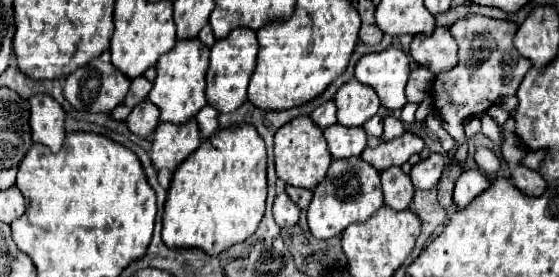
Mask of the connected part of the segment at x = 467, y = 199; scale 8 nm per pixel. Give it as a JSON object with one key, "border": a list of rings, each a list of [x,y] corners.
{"border":[[[478,168],[464,170],[454,186],[454,202],[458,208],[466,208],[478,194],[482,194],[488,188],[490,188],[490,180],[482,170]]]}

